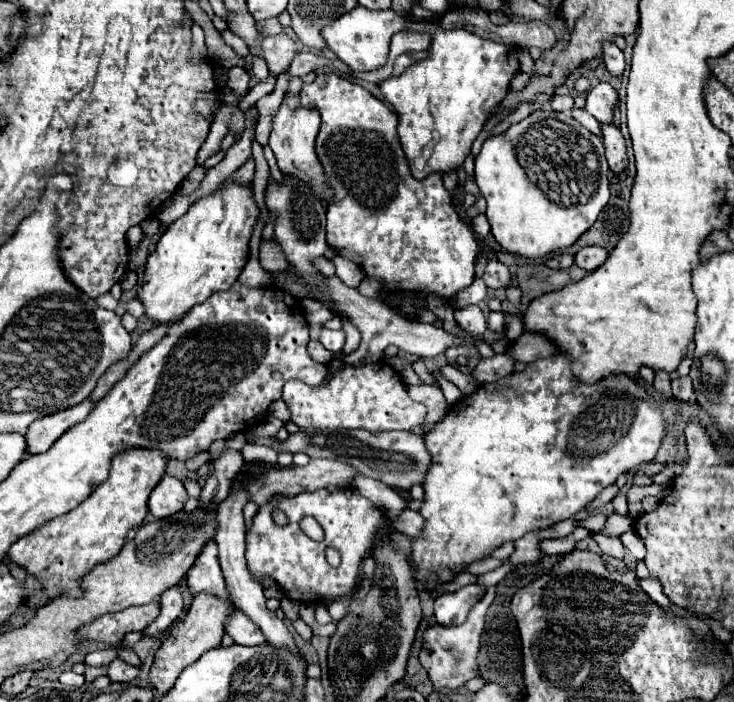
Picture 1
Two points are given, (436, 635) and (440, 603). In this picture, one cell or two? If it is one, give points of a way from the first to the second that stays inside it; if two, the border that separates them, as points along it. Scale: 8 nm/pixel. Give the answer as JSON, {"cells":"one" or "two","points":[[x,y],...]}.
{"cells":"two","points":[[433,622],[443,626],[463,624],[471,608],[485,595],[486,588]]}

